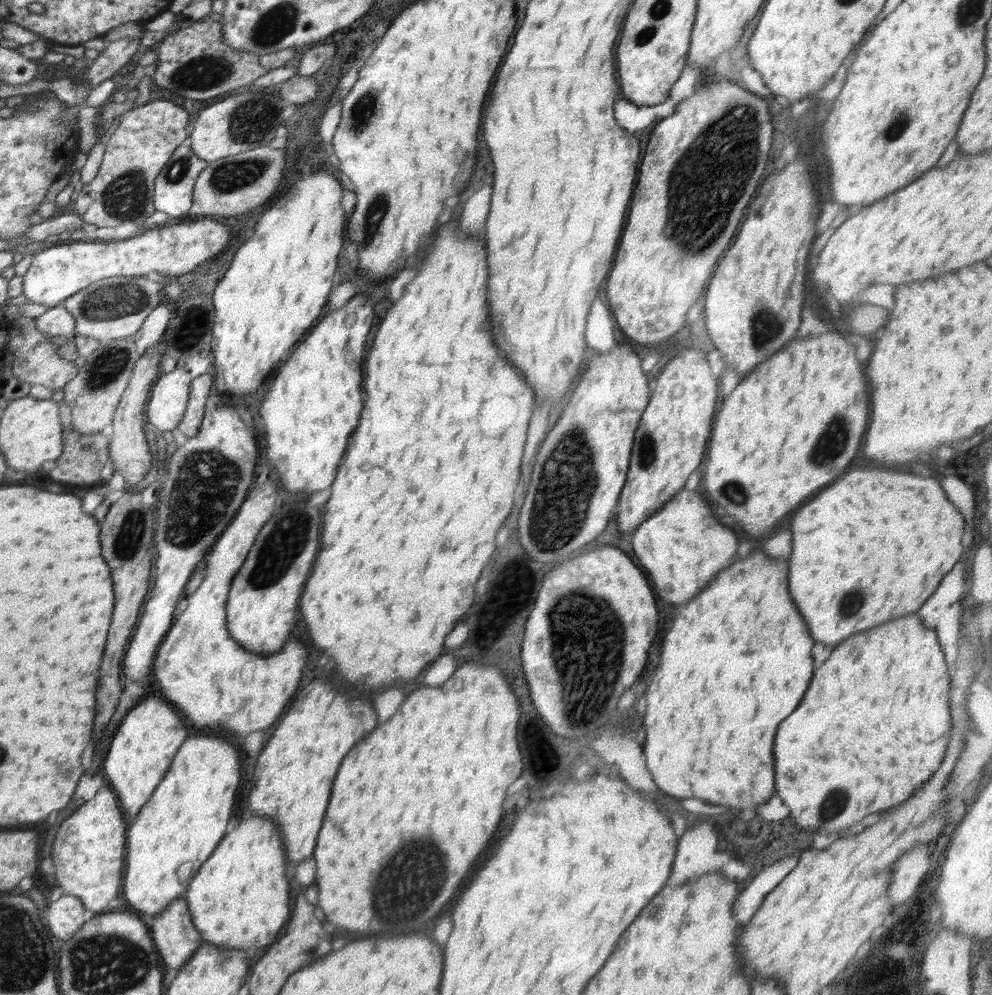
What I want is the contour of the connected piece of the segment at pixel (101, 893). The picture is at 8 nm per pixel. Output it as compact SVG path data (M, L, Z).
M104 786L58 828L51 852L56 880L63 894L77 896L92 914L102 914L108 902L114 900L118 890L123 888L124 848L126 822L122 820L116 794Z

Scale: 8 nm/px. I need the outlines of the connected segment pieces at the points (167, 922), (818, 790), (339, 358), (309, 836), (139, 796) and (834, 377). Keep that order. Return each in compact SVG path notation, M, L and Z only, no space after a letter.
M184 896L174 898L164 913L156 914L150 924L157 951L170 978L202 945L202 935L192 923Z
M915 612L900 616L888 623L869 628L866 632L860 632L856 636L850 636L846 644L840 644L834 648L834 652L828 657L828 660L819 666L819 669L812 675L808 690L804 693L798 708L780 724L776 740L774 740L774 762L776 762L776 792L780 800L789 808L788 826L801 830L810 828L814 831L816 828L826 832L846 832L850 826L859 824L860 820L870 816L877 815L882 810L888 810L892 806L902 804L906 798L910 798L922 784L936 772L940 762L944 760L946 746L950 742L951 728L953 727L950 710L948 710L948 698L950 698L952 677L947 673L948 667L944 658L944 653L937 641L936 627L925 626L921 618Z
M366 294L353 296L344 306L322 318L316 328L298 344L294 354L279 368L276 379L260 408L266 424L268 460L280 476L284 490L294 494L314 494L328 488L336 476L338 464L344 456L348 440L359 424L364 406L362 395L362 366L366 354L366 340L374 322L374 304Z
M310 682L300 695L297 696L292 707L280 719L270 742L266 744L264 752L258 756L256 772L258 778L254 782L254 790L250 792L248 809L256 816L265 816L278 824L281 839L285 843L285 859L287 866L296 866L310 858L316 846L316 836L322 826L334 777L342 758L344 758L358 740L366 738L377 726L375 706L366 699L348 699L346 692L328 684L328 682Z
M158 696L145 698L130 710L125 718L116 736L112 738L112 744L104 760L104 772L111 787L119 793L125 815L132 821L137 818L158 784L162 782L178 749L188 738L188 732L182 718L176 714L176 708L162 702L162 698Z
M832 332L792 340L742 380L716 413L702 492L709 501L724 508L748 536L766 538L774 530L772 526L778 526L790 510L798 509L804 500L832 484L848 468L868 426L868 400L868 380L856 360L854 344Z

